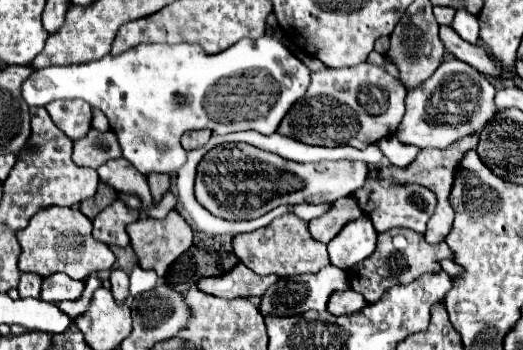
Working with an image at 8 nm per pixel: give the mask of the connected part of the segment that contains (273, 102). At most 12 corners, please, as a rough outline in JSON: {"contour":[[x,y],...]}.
{"contour":[[276,27],[206,55],[146,43],[36,69],[32,105],[84,99],[142,173],[184,131],[272,135],[310,69]]}

